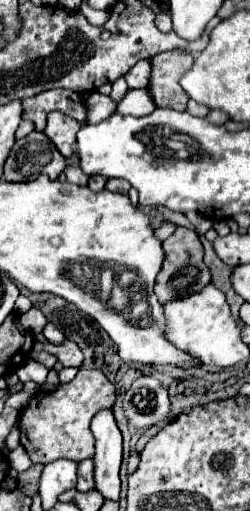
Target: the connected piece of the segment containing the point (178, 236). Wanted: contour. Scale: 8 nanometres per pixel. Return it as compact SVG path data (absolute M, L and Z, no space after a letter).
M175 227L173 235L163 241L163 251L165 251L165 261L155 281L155 295L159 303L167 303L177 297L199 293L199 289L211 283L211 273L203 263L203 245L195 231L187 227Z

